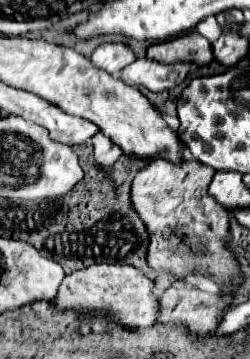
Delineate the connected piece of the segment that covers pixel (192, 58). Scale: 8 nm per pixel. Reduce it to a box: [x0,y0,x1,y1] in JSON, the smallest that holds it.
[146,32,212,66]

